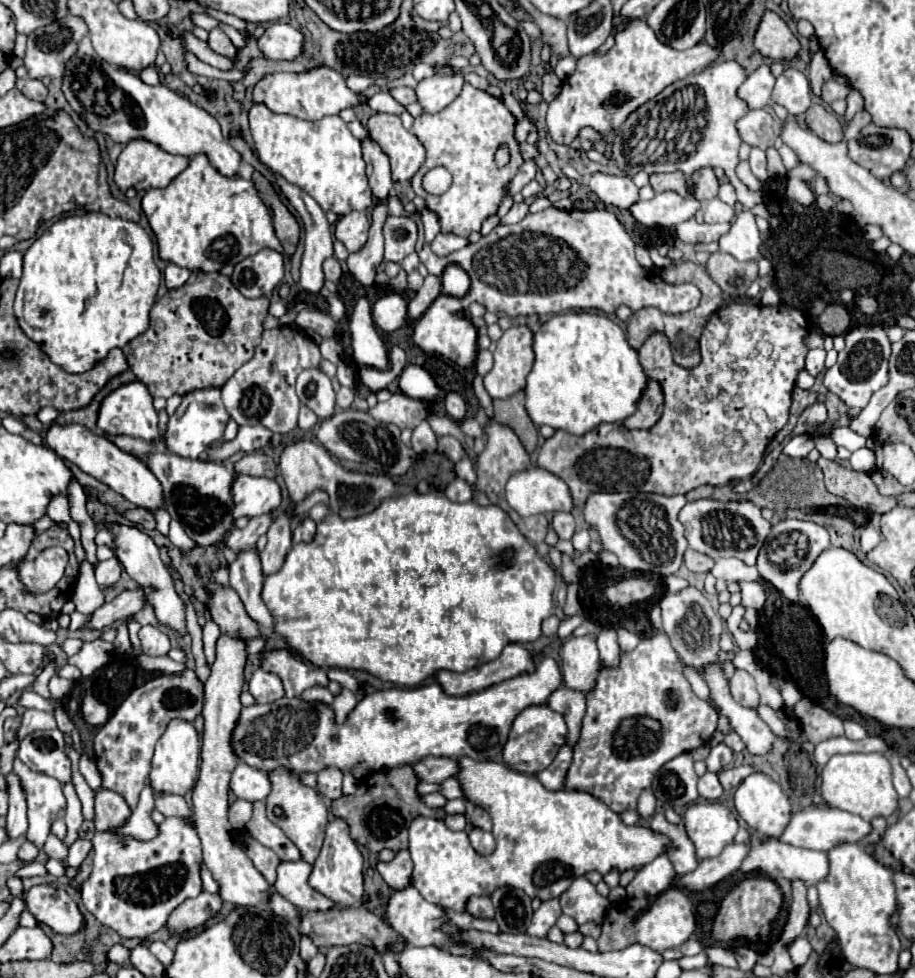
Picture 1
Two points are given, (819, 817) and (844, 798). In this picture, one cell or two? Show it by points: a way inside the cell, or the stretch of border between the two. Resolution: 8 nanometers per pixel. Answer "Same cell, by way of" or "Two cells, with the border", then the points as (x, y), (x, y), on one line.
Two cells, with the border (825, 805), (858, 814), (866, 821), (870, 821)

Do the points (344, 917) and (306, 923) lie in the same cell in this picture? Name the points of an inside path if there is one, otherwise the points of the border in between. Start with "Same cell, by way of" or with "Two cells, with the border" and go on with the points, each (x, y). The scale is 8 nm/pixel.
Same cell, by way of (339, 918)

